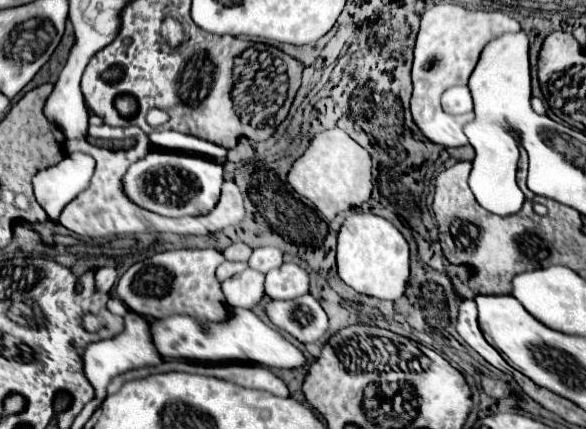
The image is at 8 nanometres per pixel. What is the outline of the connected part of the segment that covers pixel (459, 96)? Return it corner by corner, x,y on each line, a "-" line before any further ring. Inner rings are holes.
452,87
442,95
442,109
450,115
464,115
474,111
472,93
468,87

